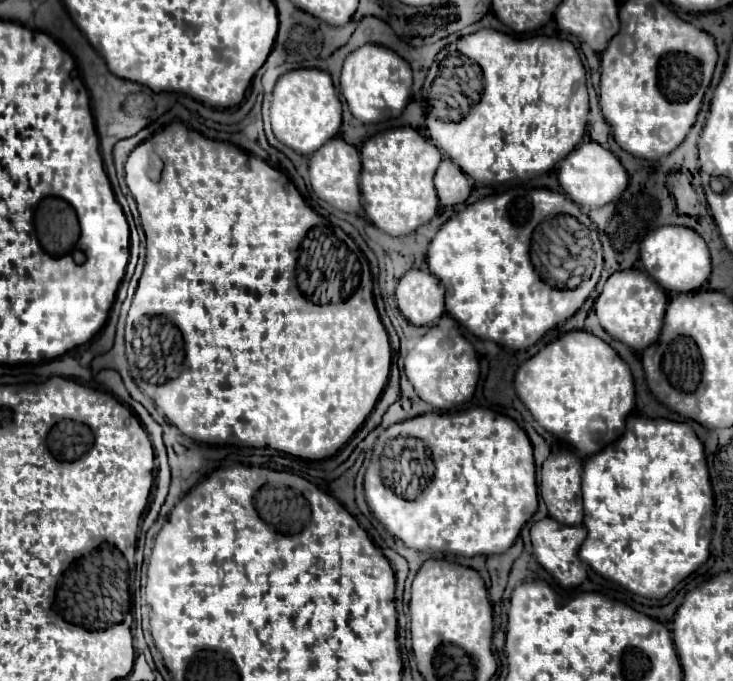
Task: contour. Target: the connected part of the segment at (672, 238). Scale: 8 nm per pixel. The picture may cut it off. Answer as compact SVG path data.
M665 225L650 231L641 245L641 263L645 271L655 277L655 281L659 281L665 291L671 293L695 291L707 281L711 273L711 255L707 243L697 231L679 225Z

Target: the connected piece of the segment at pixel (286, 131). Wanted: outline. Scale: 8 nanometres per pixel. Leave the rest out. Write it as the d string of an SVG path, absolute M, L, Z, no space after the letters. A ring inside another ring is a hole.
M295 69L277 79L271 99L271 127L275 137L301 155L311 155L323 143L339 133L341 101L333 87L331 75L321 69Z

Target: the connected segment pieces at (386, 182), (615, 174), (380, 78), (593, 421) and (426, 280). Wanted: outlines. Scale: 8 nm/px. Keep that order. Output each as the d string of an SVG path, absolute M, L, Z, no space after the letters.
M401 127L373 135L361 147L361 197L369 221L389 235L409 235L425 225L439 207L433 175L441 161L439 149L415 129Z
M595 141L581 143L559 163L559 185L575 203L583 207L603 207L623 193L627 187L627 171L609 149Z
M363 45L347 55L341 71L341 93L351 113L363 123L379 123L399 117L409 101L413 75L409 63L383 45Z
M569 331L527 359L515 373L515 391L545 431L569 441L585 455L603 451L623 435L625 417L635 403L635 387L627 363L623 363L611 345L587 331Z
M409 269L397 283L397 307L413 325L431 325L443 311L443 283L427 269Z

